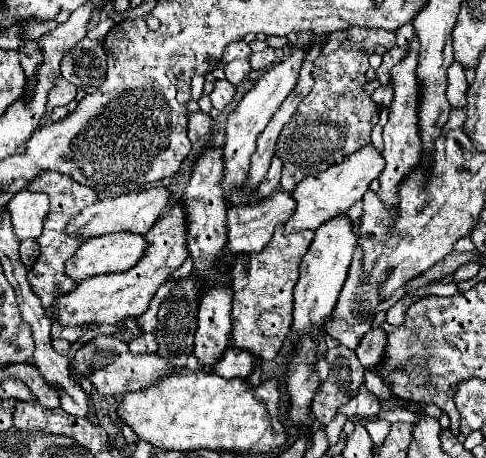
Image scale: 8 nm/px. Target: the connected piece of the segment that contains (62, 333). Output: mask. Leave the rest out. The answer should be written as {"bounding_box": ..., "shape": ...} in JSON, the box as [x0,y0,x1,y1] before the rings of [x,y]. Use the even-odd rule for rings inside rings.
{"bounding_box":[52,323,98,341],"shape":[[[58,323],[52,325],[52,337],[54,339],[66,339],[66,341],[76,341],[78,337],[82,337],[84,333],[90,333],[98,327],[82,327],[82,329],[72,329],[72,327],[60,327]]]}

